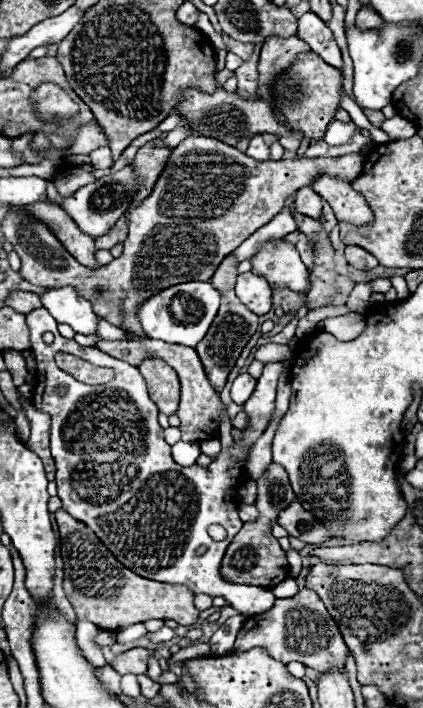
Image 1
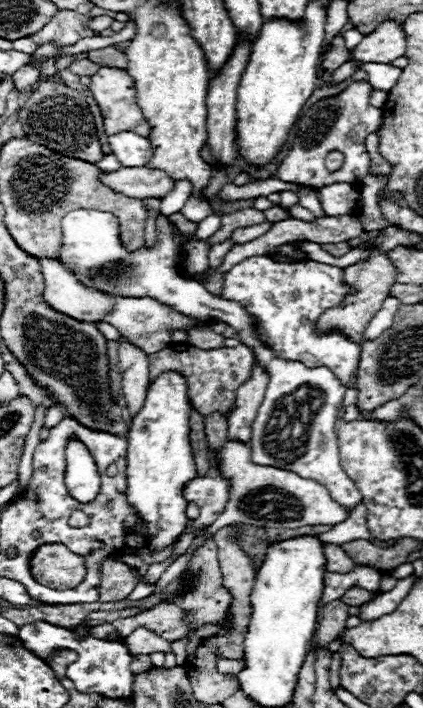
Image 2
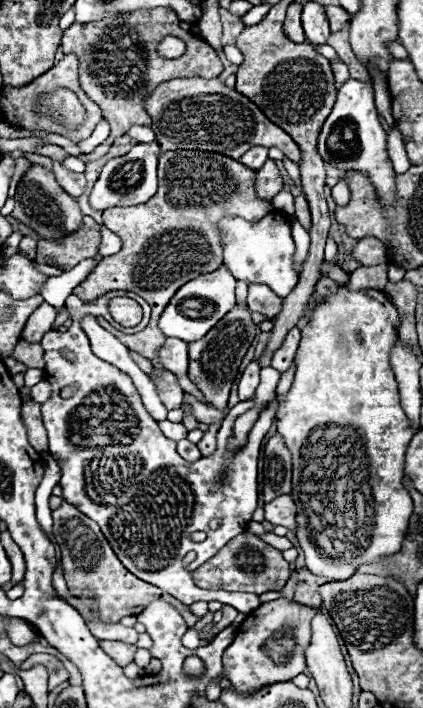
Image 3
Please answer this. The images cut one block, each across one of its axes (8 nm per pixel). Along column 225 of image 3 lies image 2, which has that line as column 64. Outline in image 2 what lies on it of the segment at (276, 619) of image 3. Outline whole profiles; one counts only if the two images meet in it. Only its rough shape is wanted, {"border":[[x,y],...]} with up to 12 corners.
{"border":[[70,650],[58,652],[48,660],[56,676],[66,676],[66,664],[78,660]]}

